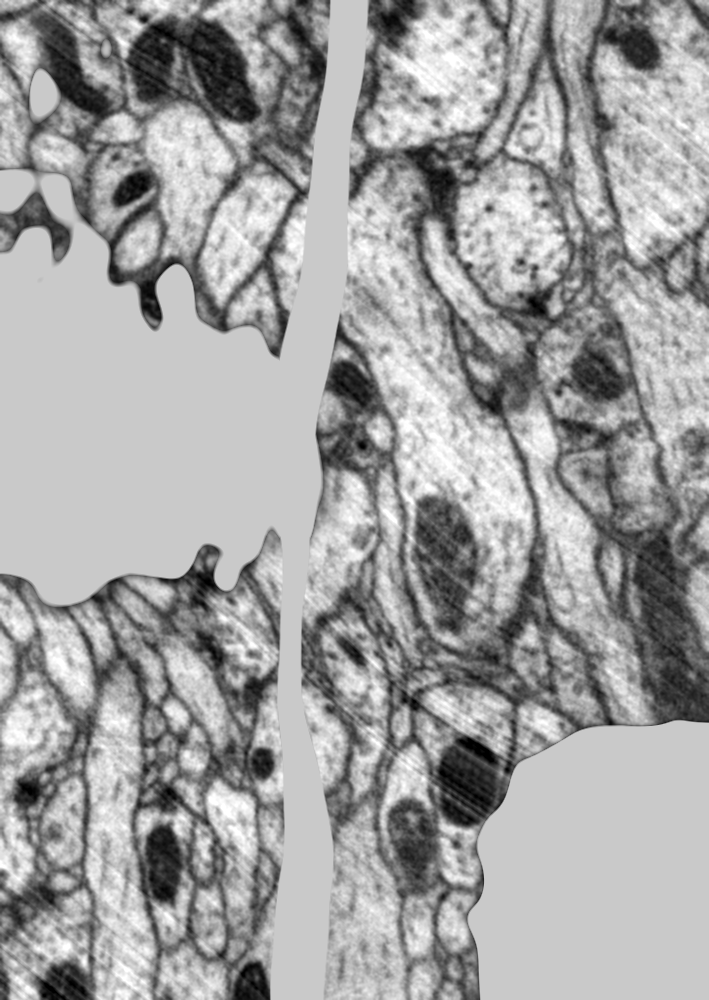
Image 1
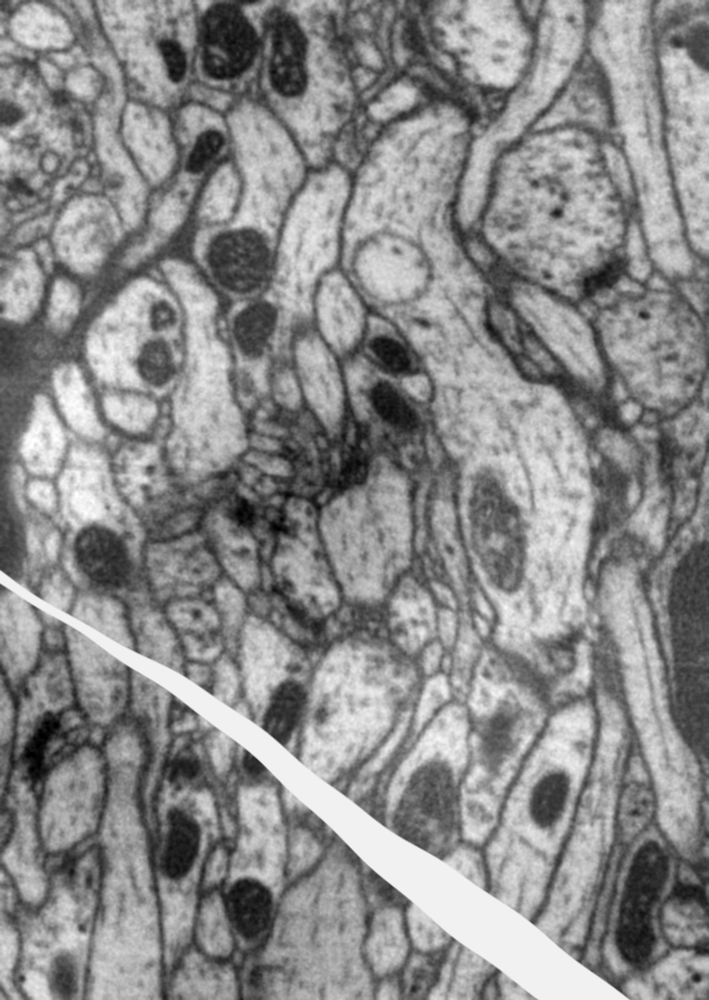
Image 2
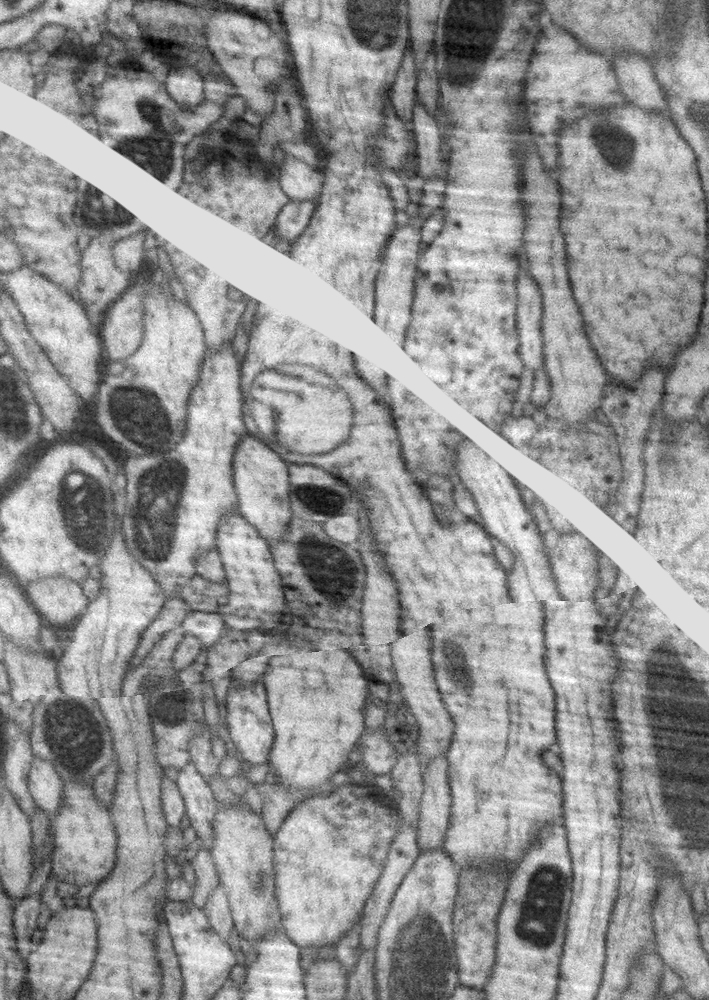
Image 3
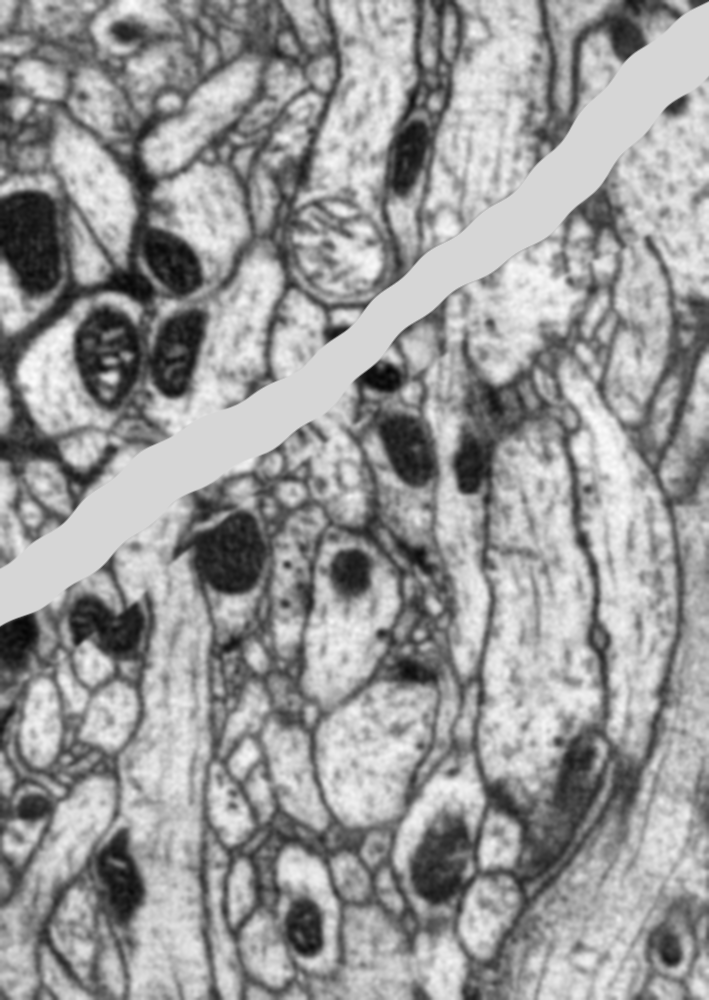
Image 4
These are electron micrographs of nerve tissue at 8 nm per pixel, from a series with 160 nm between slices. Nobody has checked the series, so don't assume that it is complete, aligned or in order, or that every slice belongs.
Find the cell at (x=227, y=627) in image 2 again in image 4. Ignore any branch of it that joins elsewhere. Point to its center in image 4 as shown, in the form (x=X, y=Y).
(x=246, y=720)

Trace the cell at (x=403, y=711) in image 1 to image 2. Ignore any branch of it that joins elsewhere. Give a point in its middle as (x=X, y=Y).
(x=436, y=692)

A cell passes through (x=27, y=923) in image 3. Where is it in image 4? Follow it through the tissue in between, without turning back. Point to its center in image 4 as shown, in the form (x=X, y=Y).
(x=111, y=721)

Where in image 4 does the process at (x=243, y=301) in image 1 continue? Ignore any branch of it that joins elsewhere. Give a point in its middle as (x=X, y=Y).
(x=300, y=359)

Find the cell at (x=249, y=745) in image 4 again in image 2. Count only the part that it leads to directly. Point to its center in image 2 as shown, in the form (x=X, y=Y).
(x=226, y=683)

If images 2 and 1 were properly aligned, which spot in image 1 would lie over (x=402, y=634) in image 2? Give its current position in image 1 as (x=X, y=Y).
(x=357, y=696)

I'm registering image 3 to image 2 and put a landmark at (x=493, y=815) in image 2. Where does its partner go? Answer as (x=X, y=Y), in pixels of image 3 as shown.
(x=484, y=937)

